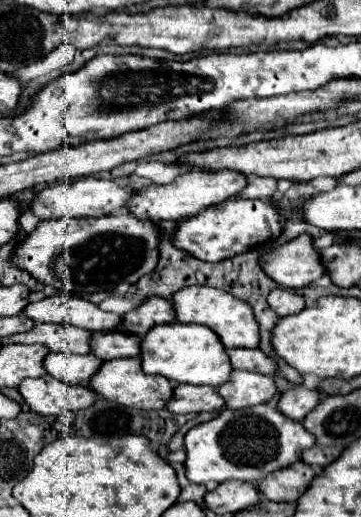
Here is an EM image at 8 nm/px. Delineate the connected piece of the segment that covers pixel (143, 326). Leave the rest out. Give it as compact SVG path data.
M149 297L143 305L139 305L131 313L125 313L123 317L125 317L123 327L129 333L139 335L139 337L143 337L155 325L173 323L177 319L173 303L167 301L167 299L161 299L161 297Z

